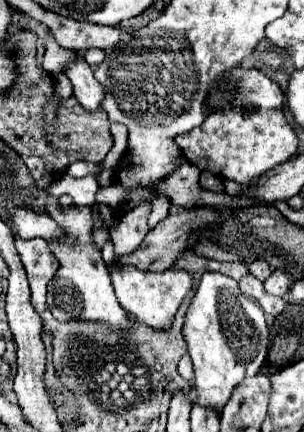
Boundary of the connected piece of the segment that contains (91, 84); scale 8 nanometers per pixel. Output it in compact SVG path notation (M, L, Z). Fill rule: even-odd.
M76 59L74 63L70 63L66 75L74 85L74 97L86 111L102 109L104 87L96 81L92 67L84 59Z

